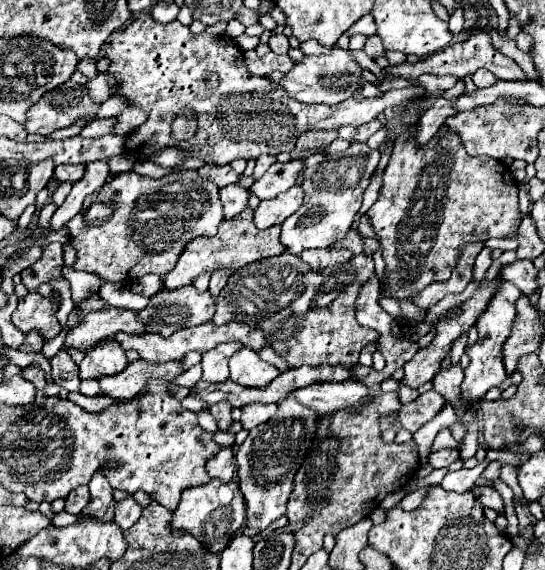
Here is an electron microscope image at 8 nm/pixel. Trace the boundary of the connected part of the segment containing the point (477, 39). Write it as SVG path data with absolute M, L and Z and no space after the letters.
M478 30L468 40L458 42L458 44L450 44L444 50L440 50L440 52L428 56L428 58L420 58L416 64L402 62L402 64L396 64L396 66L388 66L388 68L384 68L384 74L396 76L396 78L406 78L406 80L414 80L414 78L418 78L424 72L426 74L436 74L436 76L440 76L440 74L454 74L454 76L462 78L466 74L474 74L478 68L490 70L500 80L526 80L526 72L512 58L508 58L506 54L496 50L492 46L490 36L484 34L484 30Z

